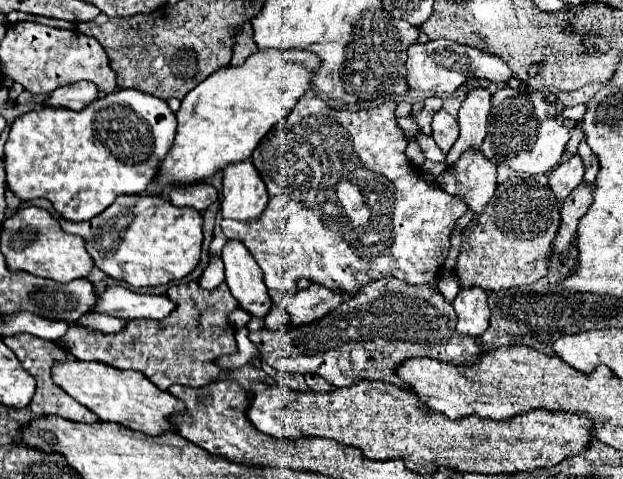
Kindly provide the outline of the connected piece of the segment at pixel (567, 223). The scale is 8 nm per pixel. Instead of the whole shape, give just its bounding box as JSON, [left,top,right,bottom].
[553,182,595,256]

